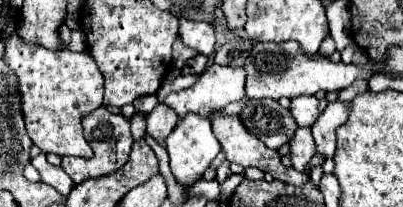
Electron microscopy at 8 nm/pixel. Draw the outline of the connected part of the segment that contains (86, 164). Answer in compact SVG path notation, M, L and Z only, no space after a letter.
M98 107L88 117L84 117L84 137L94 151L94 155L90 159L62 157L62 169L70 175L70 179L74 183L82 183L88 177L100 177L100 175L118 171L128 161L128 155L130 155L130 149L134 143L132 133L130 133L130 119L126 119L120 113L116 115L116 113L108 111L106 107Z

